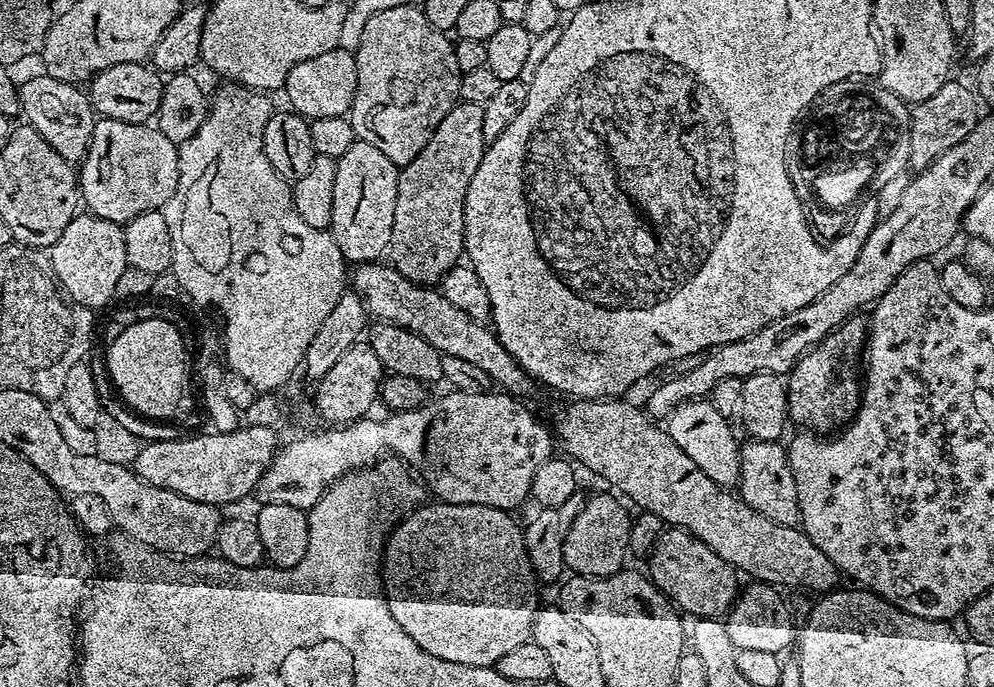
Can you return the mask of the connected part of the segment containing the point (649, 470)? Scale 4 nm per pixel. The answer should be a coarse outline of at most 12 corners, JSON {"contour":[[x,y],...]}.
{"contour":[[573,399],[565,457],[762,584],[837,587],[805,532],[706,478],[643,407]]}

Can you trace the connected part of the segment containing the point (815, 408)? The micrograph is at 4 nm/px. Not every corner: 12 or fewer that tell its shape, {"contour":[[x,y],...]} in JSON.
{"contour":[[844,321],[787,373],[787,419],[856,415],[866,324]]}

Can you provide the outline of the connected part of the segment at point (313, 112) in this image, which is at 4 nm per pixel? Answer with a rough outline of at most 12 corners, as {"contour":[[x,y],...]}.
{"contour":[[338,47],[286,74],[287,107],[311,122],[348,116],[355,55]]}

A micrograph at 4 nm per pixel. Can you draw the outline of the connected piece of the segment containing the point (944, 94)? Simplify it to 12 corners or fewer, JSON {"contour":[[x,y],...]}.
{"contour":[[952,79],[911,109],[913,169],[976,124],[973,89]]}

